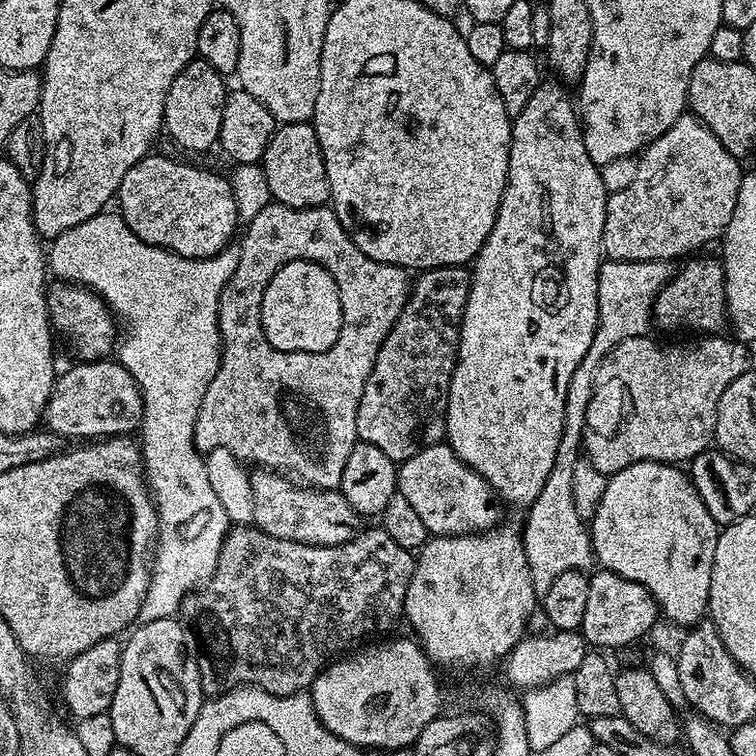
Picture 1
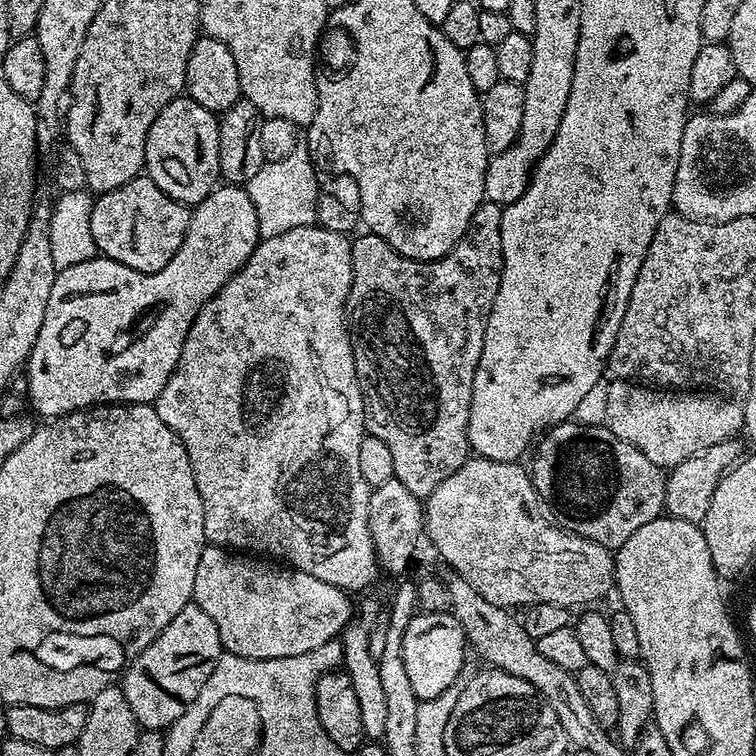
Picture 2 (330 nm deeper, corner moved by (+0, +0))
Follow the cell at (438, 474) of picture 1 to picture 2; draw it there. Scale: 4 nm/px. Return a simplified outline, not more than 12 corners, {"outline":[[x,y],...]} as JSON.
{"outline":[[469,458],[427,496],[437,554],[486,602],[572,610],[613,553],[529,469]]}

